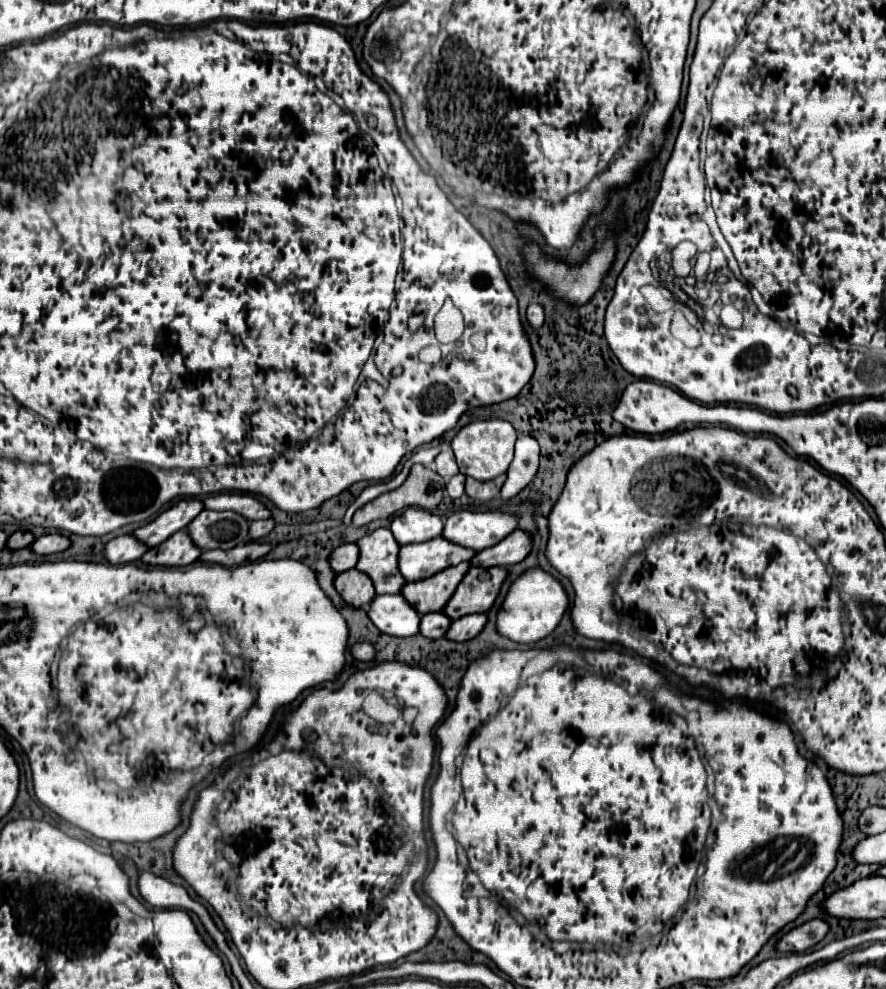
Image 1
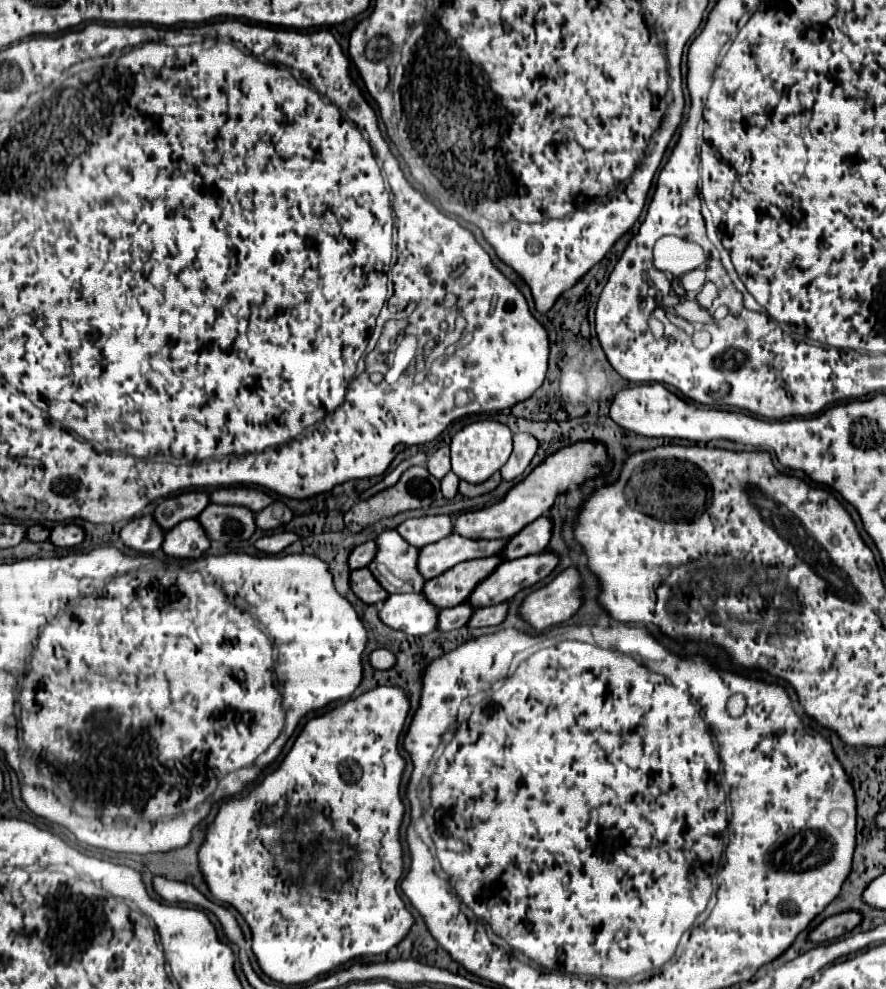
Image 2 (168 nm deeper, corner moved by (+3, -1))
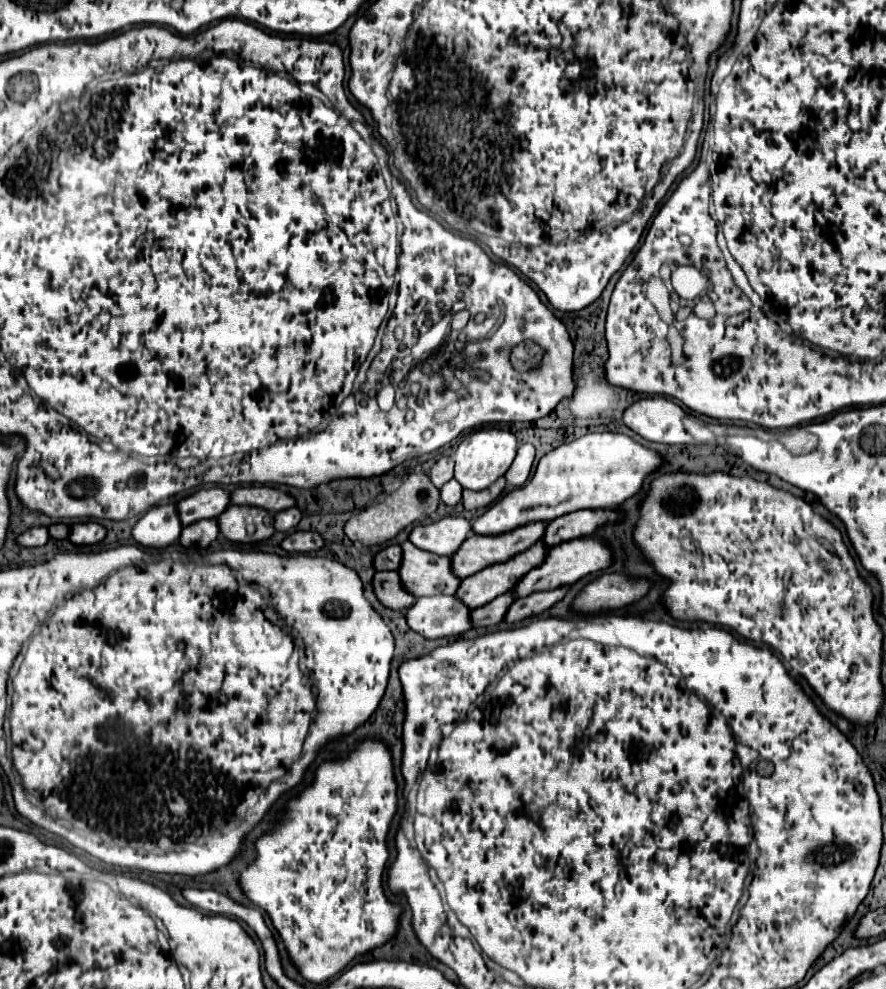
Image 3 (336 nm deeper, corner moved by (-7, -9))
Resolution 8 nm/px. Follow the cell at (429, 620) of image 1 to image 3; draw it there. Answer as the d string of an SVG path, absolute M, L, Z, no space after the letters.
M512 591L496 597L492 603L486 603L478 609L472 611L472 625L474 627L488 627L488 625L496 625L504 619L508 607L514 603L516 595Z

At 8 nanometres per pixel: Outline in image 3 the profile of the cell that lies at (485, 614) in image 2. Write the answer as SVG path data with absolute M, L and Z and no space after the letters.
M568 585L568 587L558 587L558 589L554 589L554 591L538 591L538 593L534 593L534 595L520 597L520 599L516 599L516 601L512 603L512 607L508 609L506 621L508 621L508 623L514 623L514 621L522 621L522 619L540 615L540 613L548 611L554 603L562 601L568 591L570 591L570 585Z

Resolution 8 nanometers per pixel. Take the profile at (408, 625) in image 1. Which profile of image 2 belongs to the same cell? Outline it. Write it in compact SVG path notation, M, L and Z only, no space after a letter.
M422 593L388 595L382 603L378 617L390 629L420 637L436 629L438 609L426 601Z

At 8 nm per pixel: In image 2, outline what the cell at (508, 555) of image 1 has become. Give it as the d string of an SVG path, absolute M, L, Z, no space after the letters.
M540 517L532 521L528 527L524 527L520 533L510 537L498 555L504 561L512 561L512 559L542 553L548 547L550 535L552 535L552 521L548 517Z

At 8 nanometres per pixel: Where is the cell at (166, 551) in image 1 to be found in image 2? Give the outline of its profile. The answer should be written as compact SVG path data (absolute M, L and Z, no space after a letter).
M188 519L178 523L172 531L164 535L162 551L168 557L176 559L198 559L210 547L210 539L206 537L204 529L196 519Z

